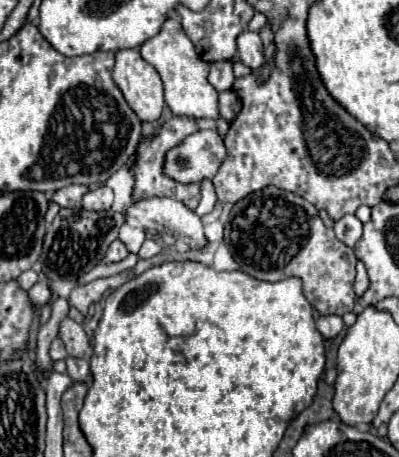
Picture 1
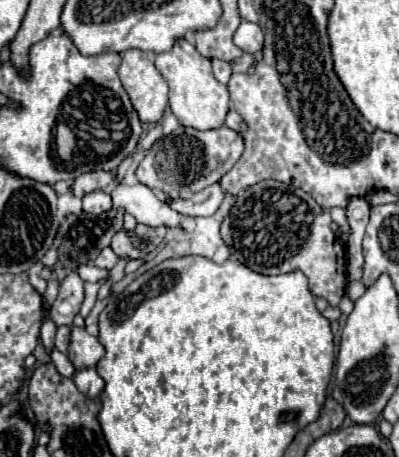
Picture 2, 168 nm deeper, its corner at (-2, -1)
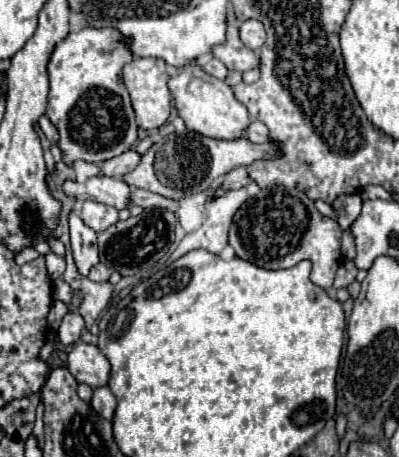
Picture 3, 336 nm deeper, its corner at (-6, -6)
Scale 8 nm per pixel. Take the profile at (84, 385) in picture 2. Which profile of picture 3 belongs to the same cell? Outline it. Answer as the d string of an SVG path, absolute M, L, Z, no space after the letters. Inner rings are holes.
M108 387L94 389L94 397L92 397L90 403L92 403L94 411L98 411L98 415L102 415L104 419L112 421L114 411L116 411L116 397L112 395L112 391Z

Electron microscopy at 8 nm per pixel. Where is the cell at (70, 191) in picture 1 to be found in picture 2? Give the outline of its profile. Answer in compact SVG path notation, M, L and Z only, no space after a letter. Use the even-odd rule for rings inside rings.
M102 170L88 172L88 174L74 178L74 182L70 186L70 194L76 198L84 198L86 194L96 192L96 190L108 190L112 184L114 184L112 172L102 172Z

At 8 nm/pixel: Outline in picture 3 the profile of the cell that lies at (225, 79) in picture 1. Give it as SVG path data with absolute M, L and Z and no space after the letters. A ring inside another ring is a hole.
M216 57L208 59L208 61L202 65L202 69L204 69L208 75L216 77L216 79L224 79L224 77L226 77L226 73L228 73L228 69L224 67L224 63L222 63L220 59L216 59Z

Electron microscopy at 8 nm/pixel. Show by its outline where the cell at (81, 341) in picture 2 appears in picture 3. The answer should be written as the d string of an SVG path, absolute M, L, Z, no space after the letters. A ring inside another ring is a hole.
M78 341L74 345L74 349L68 353L66 365L78 383L86 383L92 389L108 385L110 363L100 353L100 349L96 345L88 345L88 343Z

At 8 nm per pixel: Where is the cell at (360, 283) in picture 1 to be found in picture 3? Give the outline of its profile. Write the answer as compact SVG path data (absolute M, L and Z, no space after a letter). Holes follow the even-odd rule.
M340 195L338 199L334 199L332 207L336 211L338 225L342 229L350 229L350 225L354 223L354 219L360 215L362 199L360 199L360 195Z

